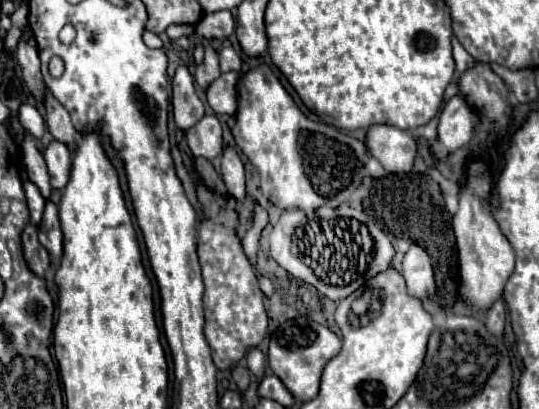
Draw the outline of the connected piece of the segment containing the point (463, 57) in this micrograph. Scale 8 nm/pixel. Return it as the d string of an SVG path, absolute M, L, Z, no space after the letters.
M453 37L451 39L453 45L453 61L455 61L455 69L459 73L463 73L463 69L467 69L467 65L475 65L475 59L463 49L463 45L459 45L459 41Z

